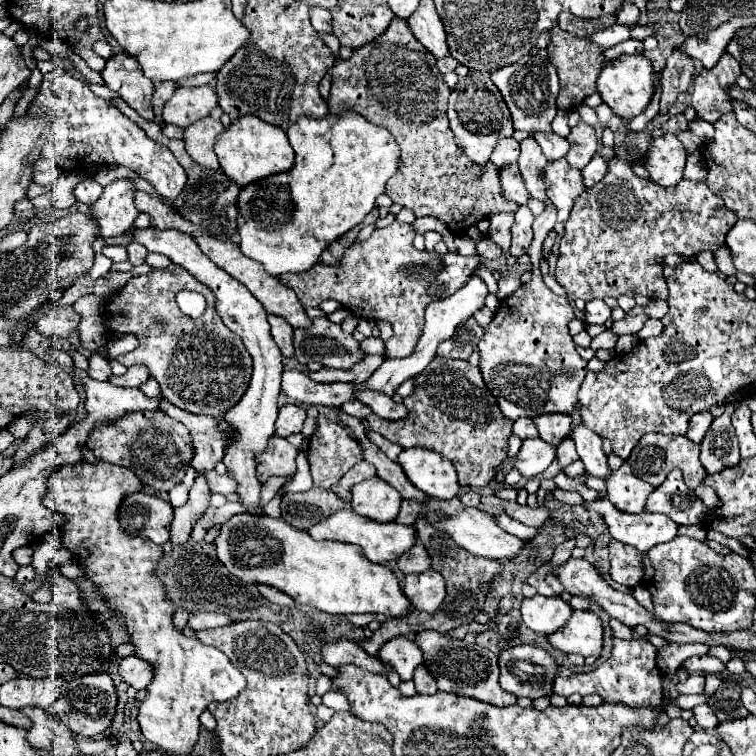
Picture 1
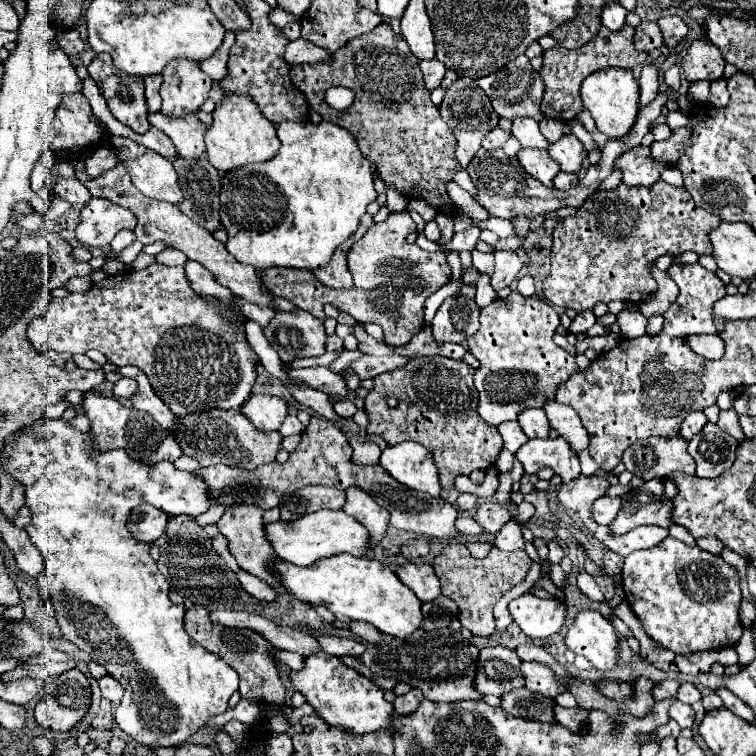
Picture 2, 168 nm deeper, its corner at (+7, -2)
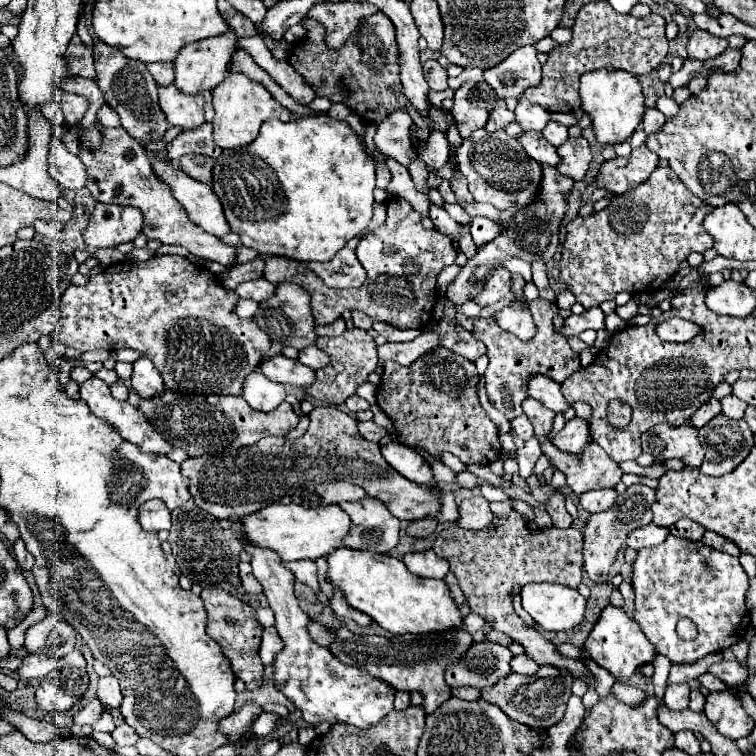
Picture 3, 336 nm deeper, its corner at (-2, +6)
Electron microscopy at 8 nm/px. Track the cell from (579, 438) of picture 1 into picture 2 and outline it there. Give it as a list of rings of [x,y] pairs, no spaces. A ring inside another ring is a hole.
[[[546,400],[546,404],[542,406],[544,412],[546,412],[546,418],[550,422],[550,426],[562,436],[566,438],[566,442],[576,450],[584,450],[590,442],[588,442],[588,434],[578,418],[578,414],[564,406],[564,404],[558,404],[556,400]]]

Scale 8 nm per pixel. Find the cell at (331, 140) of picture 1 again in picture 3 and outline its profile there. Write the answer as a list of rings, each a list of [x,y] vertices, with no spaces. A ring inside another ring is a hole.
[[[319,114],[319,116],[305,116],[299,120],[291,120],[291,122],[281,122],[281,120],[267,120],[261,128],[259,138],[247,146],[247,148],[239,148],[239,150],[223,150],[221,156],[217,158],[215,164],[215,180],[213,180],[213,190],[219,196],[221,204],[223,204],[223,212],[225,218],[231,226],[231,230],[235,234],[241,236],[241,244],[247,248],[257,250],[263,256],[287,256],[293,260],[301,260],[301,262],[329,262],[351,238],[355,238],[359,232],[363,232],[373,216],[373,190],[375,190],[375,162],[369,158],[369,154],[365,152],[363,142],[359,140],[359,136],[355,134],[355,130],[343,122],[343,120],[335,120],[327,114]]]

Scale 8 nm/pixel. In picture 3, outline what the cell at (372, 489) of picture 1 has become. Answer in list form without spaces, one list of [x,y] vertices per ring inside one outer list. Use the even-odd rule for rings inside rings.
[[[365,496],[357,502],[343,502],[343,510],[351,516],[351,532],[343,546],[355,550],[371,550],[387,554],[399,542],[399,520],[377,498]]]

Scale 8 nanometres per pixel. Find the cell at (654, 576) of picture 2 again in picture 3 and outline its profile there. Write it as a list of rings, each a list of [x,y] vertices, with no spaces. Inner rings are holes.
[[[669,534],[663,544],[655,548],[641,548],[637,552],[637,560],[633,564],[633,590],[635,590],[635,620],[639,622],[641,630],[655,646],[655,650],[667,656],[671,662],[695,662],[707,654],[721,652],[731,648],[735,642],[741,640],[745,628],[749,626],[751,618],[745,608],[745,592],[749,588],[749,578],[741,568],[739,560],[731,554],[719,552],[709,548],[701,542],[693,542],[687,538],[679,538]],[[679,618],[691,618],[697,628],[699,636],[695,640],[679,640],[675,634],[675,626]]]

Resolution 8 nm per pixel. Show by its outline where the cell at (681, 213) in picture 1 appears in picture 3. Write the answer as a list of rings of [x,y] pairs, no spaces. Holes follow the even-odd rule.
[[[657,168],[631,192],[613,196],[609,206],[601,212],[595,212],[587,218],[577,216],[567,224],[567,236],[559,262],[559,280],[575,294],[577,302],[587,308],[599,306],[605,300],[613,300],[619,292],[629,292],[635,296],[647,290],[659,290],[691,252],[705,252],[713,248],[713,236],[703,228],[703,220],[711,210],[713,206],[687,190],[687,186],[675,176],[675,172],[671,172],[671,168]]]

